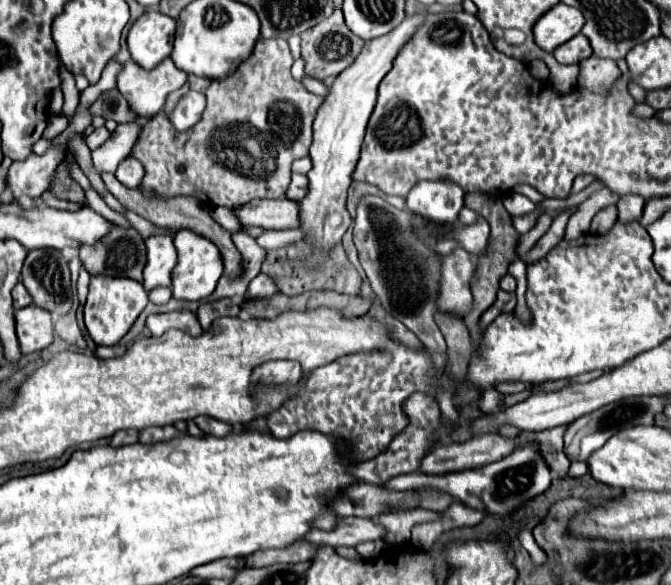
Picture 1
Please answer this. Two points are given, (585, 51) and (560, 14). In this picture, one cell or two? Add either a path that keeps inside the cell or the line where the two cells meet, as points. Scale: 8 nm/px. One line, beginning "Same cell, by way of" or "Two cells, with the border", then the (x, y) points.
Two cells, with the border (552, 53), (559, 45), (563, 45), (563, 43), (573, 39), (575, 35), (581, 32)

